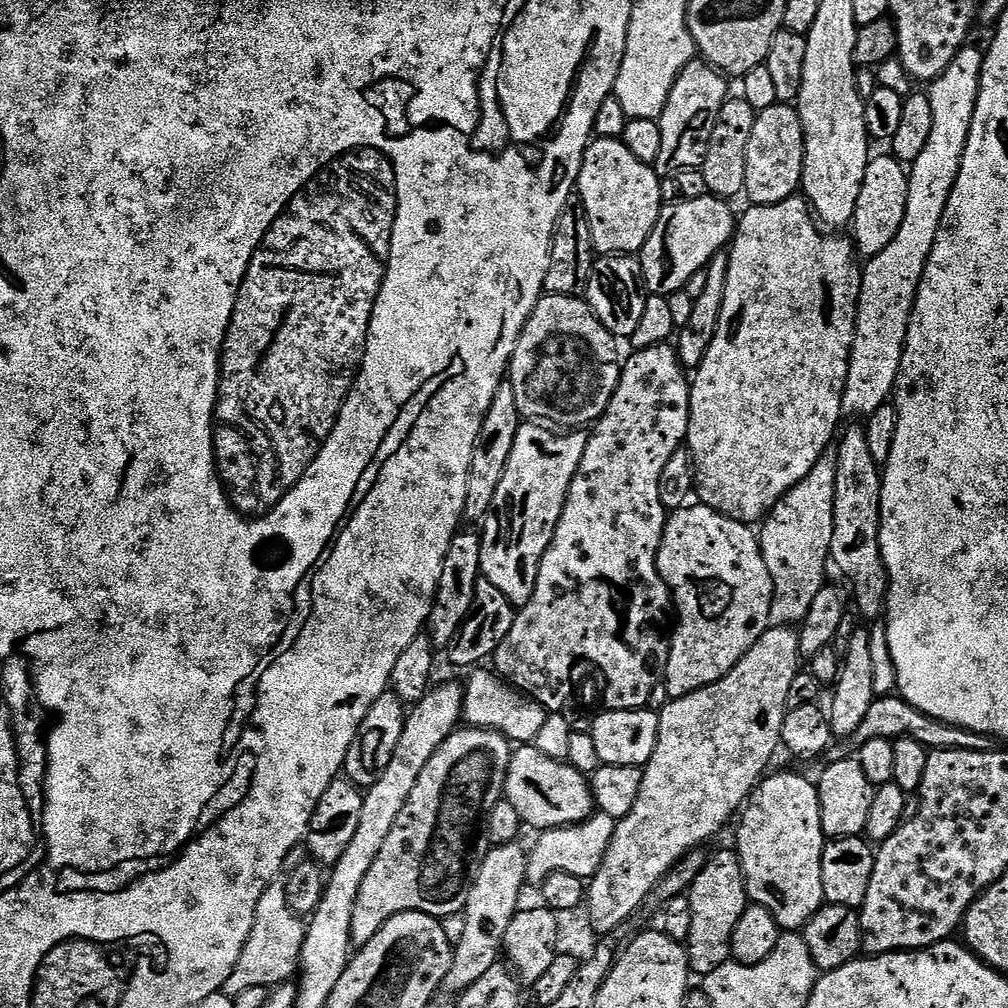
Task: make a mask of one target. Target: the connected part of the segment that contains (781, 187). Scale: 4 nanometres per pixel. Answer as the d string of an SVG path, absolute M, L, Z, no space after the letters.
M777 103L758 113L754 131L750 134L750 146L746 150L746 182L744 192L752 199L753 205L777 204L786 198L797 195L801 187L802 166L804 165L804 131L800 113L792 104Z

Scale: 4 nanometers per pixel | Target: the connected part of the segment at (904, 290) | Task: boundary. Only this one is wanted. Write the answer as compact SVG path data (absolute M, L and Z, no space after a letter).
M965 46L960 49L954 62L942 70L940 77L927 85L930 110L934 113L934 127L930 130L930 138L926 141L922 154L918 154L908 172L906 218L902 218L902 226L898 226L894 242L890 242L890 246L886 246L886 250L878 255L867 257L860 274L856 333L848 359L848 377L842 398L845 417L869 418L880 407L887 405L893 395L916 291L926 270L934 238L938 238L942 210L946 210L950 190L954 190L954 182L962 166L966 138L970 138L970 122L974 118L974 106L978 102L983 65L984 52Z

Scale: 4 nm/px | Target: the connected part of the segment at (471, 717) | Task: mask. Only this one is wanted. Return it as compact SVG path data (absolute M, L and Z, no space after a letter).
M480 666L471 673L472 677L469 678L468 684L463 685L464 689L464 714L463 719L467 721L473 728L489 728L495 732L500 732L502 735L507 736L509 740L515 742L520 746L528 746L533 743L533 740L538 737L538 732L545 725L549 715L547 708L540 705L537 700L532 697L524 695L518 688L513 688L506 680L500 679L495 671L489 670L487 667Z

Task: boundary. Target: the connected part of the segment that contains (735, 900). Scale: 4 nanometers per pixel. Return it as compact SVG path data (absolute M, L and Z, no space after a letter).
M735 851L716 852L704 861L704 869L694 878L686 895L690 902L690 934L686 941L688 967L697 977L708 976L718 966L729 963L732 955L732 935L742 910L750 903L748 887L744 885L744 871Z

